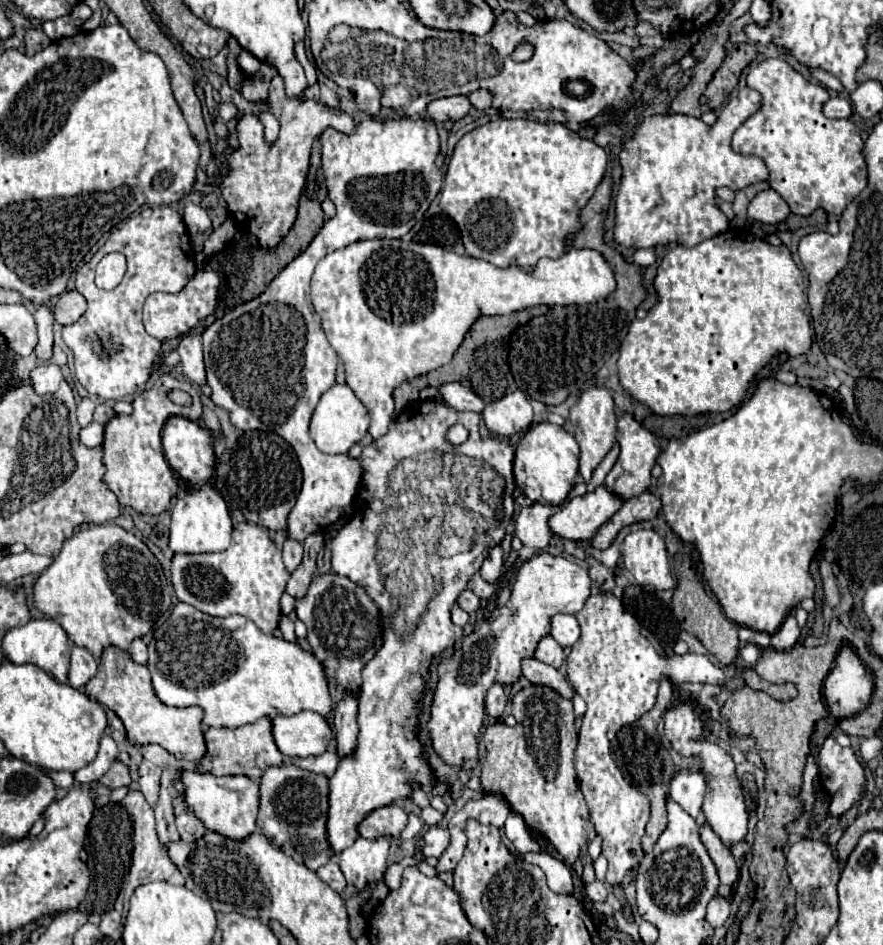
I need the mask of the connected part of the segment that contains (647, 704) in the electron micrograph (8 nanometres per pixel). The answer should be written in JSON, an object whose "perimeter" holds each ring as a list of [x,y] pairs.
{"perimeter":[[[612,593],[590,595],[582,611],[576,613],[576,619],[582,633],[566,657],[566,667],[570,685],[588,705],[576,749],[576,771],[580,789],[590,807],[590,817],[596,833],[600,833],[604,839],[602,855],[606,855],[608,859],[606,881],[610,885],[618,885],[626,871],[638,867],[644,857],[640,839],[650,817],[650,801],[626,783],[624,775],[612,759],[610,741],[626,723],[634,723],[654,707],[658,685],[662,679],[670,679],[676,685],[686,681],[722,685],[724,671],[700,653],[674,657],[658,655],[656,649],[640,633],[642,627],[638,619],[630,615],[624,609],[622,601]]]}

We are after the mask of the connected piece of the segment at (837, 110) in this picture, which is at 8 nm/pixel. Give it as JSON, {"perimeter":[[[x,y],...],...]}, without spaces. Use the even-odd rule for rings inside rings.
{"perimeter":[[[834,97],[824,105],[824,115],[830,119],[848,119],[852,115],[852,105],[848,99]]]}

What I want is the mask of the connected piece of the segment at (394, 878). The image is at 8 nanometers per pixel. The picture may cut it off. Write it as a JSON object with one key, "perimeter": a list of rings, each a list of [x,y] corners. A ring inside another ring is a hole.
{"perimeter":[[[392,863],[386,873],[384,873],[384,883],[390,887],[390,889],[398,889],[400,887],[400,879],[402,879],[402,871],[404,867],[400,863]]]}

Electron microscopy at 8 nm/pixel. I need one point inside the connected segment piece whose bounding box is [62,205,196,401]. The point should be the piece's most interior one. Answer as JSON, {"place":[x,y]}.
{"place":[114,355]}

